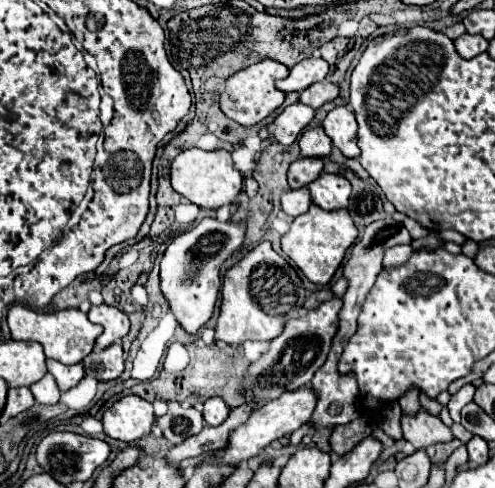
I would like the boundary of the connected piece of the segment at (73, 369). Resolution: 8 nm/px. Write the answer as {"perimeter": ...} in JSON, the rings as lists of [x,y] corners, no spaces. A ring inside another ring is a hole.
{"perimeter":[[[47,360],[47,368],[49,368],[49,372],[55,376],[57,386],[59,386],[59,390],[61,390],[61,392],[65,392],[65,390],[69,390],[69,388],[77,386],[77,384],[79,384],[79,380],[85,376],[85,372],[83,372],[83,366],[81,366],[81,364],[65,366],[65,364],[57,362],[57,360]]]}

